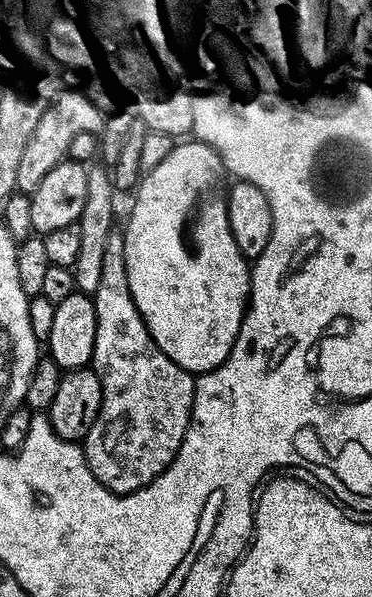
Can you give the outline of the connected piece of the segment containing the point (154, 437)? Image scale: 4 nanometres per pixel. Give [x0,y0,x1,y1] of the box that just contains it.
[83,228,194,494]

